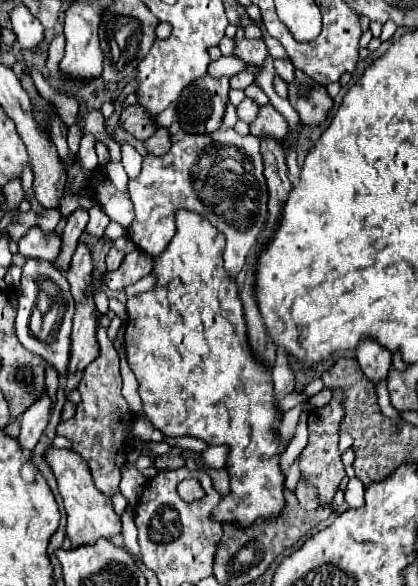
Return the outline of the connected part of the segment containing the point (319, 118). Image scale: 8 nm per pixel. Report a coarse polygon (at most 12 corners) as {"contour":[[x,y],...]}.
{"contour":[[301,70],[289,102],[301,122],[321,124],[333,106],[327,88]]}

